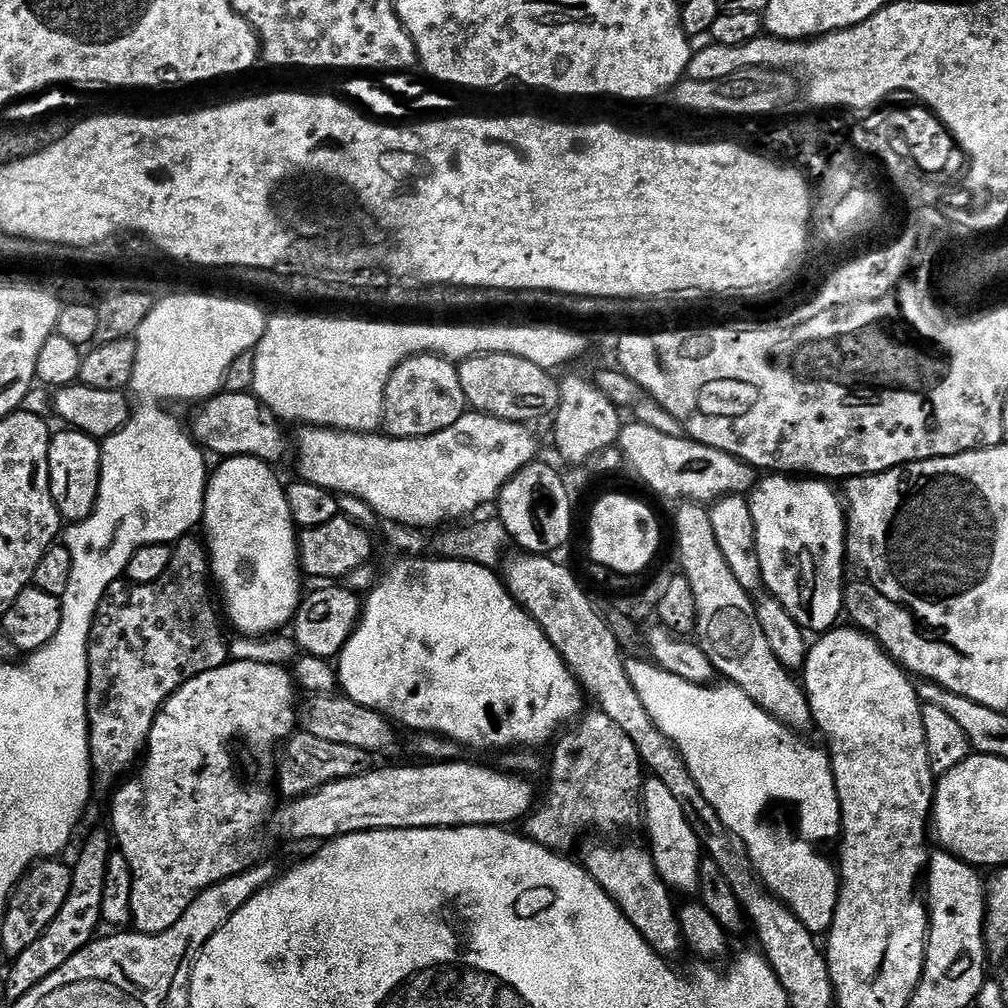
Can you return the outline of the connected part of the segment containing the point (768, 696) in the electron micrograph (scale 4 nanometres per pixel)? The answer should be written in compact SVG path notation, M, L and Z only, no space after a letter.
M684 502L676 512L676 548L680 551L679 571L690 582L690 590L694 590L694 606L698 606L696 615L695 639L700 649L710 658L717 673L725 676L729 685L741 688L763 712L770 713L786 728L801 730L812 728L812 707L808 705L808 694L799 683L794 681L793 673L782 667L778 658L774 658L774 650L770 650L770 642L766 642L766 634L762 634L762 626L758 626L756 605L753 597L742 586L738 586L738 578L730 571L726 558L722 558L722 550L718 550L718 542L714 538L714 526L710 526L710 511L703 504Z

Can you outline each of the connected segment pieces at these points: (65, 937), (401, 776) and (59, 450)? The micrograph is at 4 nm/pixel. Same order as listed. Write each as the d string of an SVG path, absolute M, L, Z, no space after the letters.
M105 832L94 833L81 846L80 857L77 858L76 864L71 865L70 894L66 902L62 902L62 910L58 910L54 922L50 922L50 926L46 926L44 933L11 961L12 969L9 970L8 981L4 984L4 992L9 996L9 1001L21 1000L35 984L42 982L42 978L54 974L54 970L61 968L70 957L82 951L87 944L91 944L97 935L96 927L102 924L100 911L102 910L103 886L106 881L107 860L114 851L113 841L109 833Z
M415 762L416 764L412 764L409 768L380 768L375 772L375 770L369 770L367 772L362 773L360 776L351 776L350 778L346 778L345 780L339 780L338 782L330 782L326 786L322 786L317 790L317 792L311 792L308 796L302 796L299 798L292 798L287 801L288 804L285 808L277 807L274 812L274 824L276 820L276 832L280 836L285 836L288 840L316 840L315 842L323 842L326 840L333 840L336 836L345 836L346 834L354 834L355 832L369 832L370 830L382 830L383 828L465 828L466 826L482 826L483 828L495 828L497 826L512 826L512 824L517 820L517 822L523 821L525 817L529 815L533 811L534 803L532 804L532 799L535 798L536 792L532 789L532 784L530 781L531 779L525 778L523 775L520 774L513 774L511 772L506 772L503 770L497 770L495 772L492 768L483 768L480 764L460 764L461 762Z
M63 430L52 437L48 451L48 473L52 483L52 497L64 522L84 520L94 510L100 489L101 441L84 432Z

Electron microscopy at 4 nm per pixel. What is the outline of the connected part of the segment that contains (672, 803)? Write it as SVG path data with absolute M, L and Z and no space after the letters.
M654 778L643 781L640 790L642 805L642 824L648 827L648 840L652 861L662 878L673 893L696 892L698 886L698 866L702 859L702 849L694 830L690 830L690 822L686 822L686 814L682 814L682 805L673 798L670 789Z

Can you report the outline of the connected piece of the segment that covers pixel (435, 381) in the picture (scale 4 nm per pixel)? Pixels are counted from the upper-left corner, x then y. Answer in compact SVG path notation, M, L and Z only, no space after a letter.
M412 356L401 362L390 374L390 382L386 382L382 428L395 440L433 436L446 426L454 426L465 411L459 367L441 356Z

